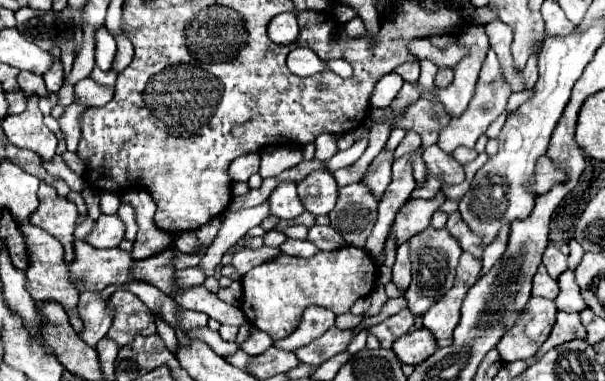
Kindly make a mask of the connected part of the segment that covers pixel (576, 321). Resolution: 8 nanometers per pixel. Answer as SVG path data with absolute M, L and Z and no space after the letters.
M558 311L556 321L550 333L550 337L546 339L546 343L540 347L540 351L536 353L534 359L540 359L548 349L554 349L566 341L572 339L584 339L586 337L586 329L580 323L579 313L566 313Z

